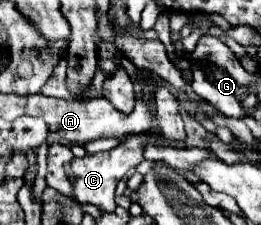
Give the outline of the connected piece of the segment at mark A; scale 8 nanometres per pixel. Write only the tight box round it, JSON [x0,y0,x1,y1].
[27,94,155,144]

